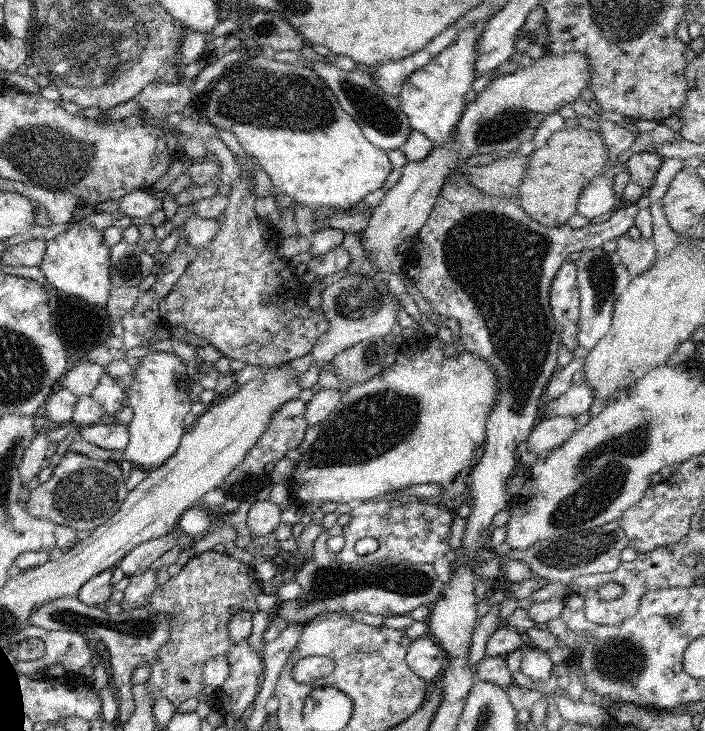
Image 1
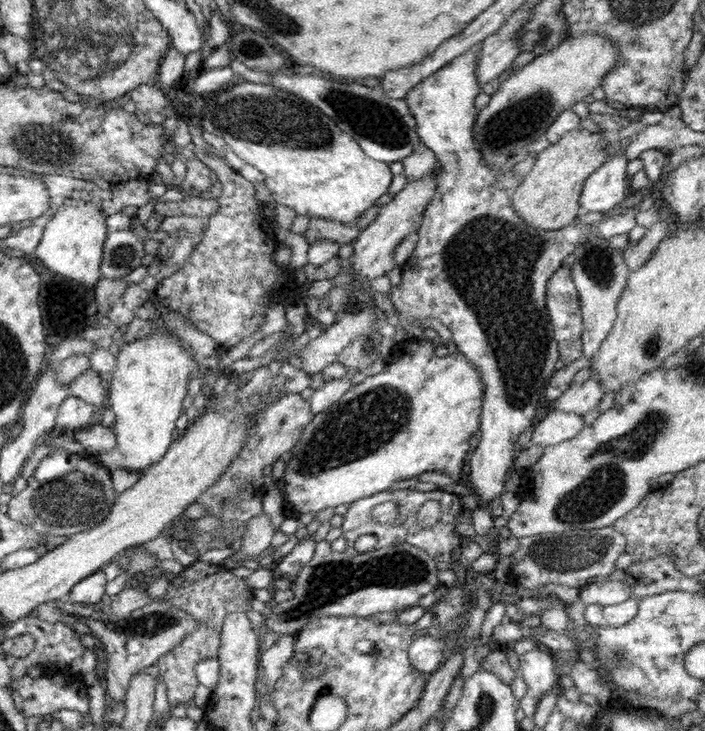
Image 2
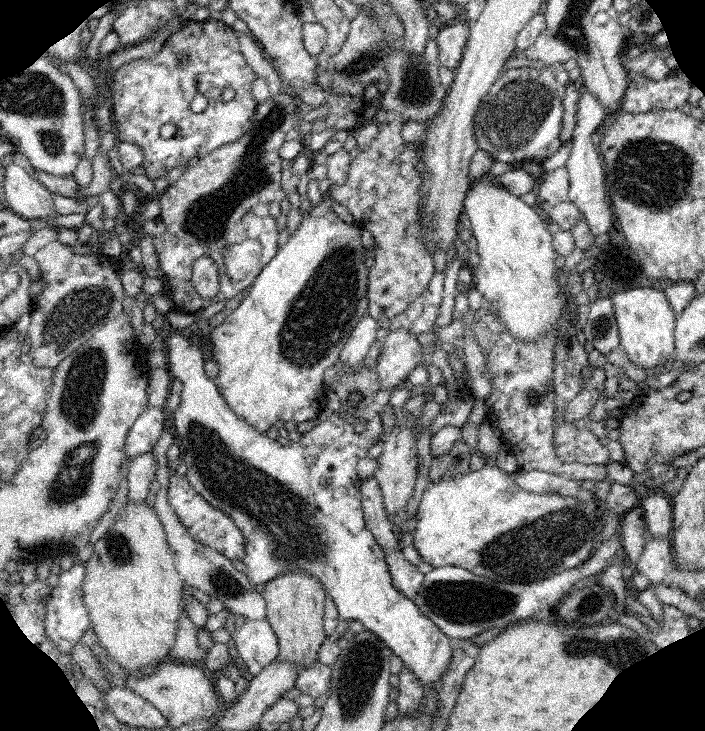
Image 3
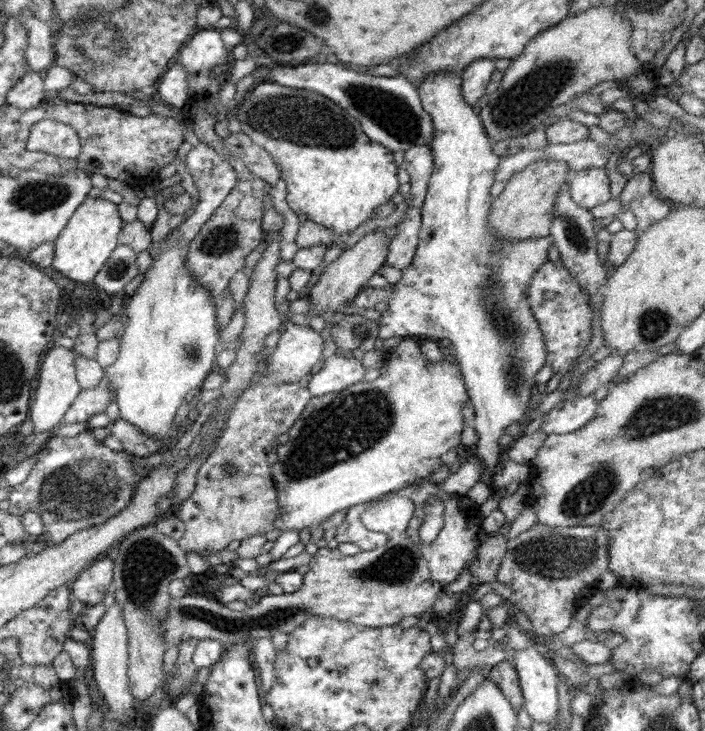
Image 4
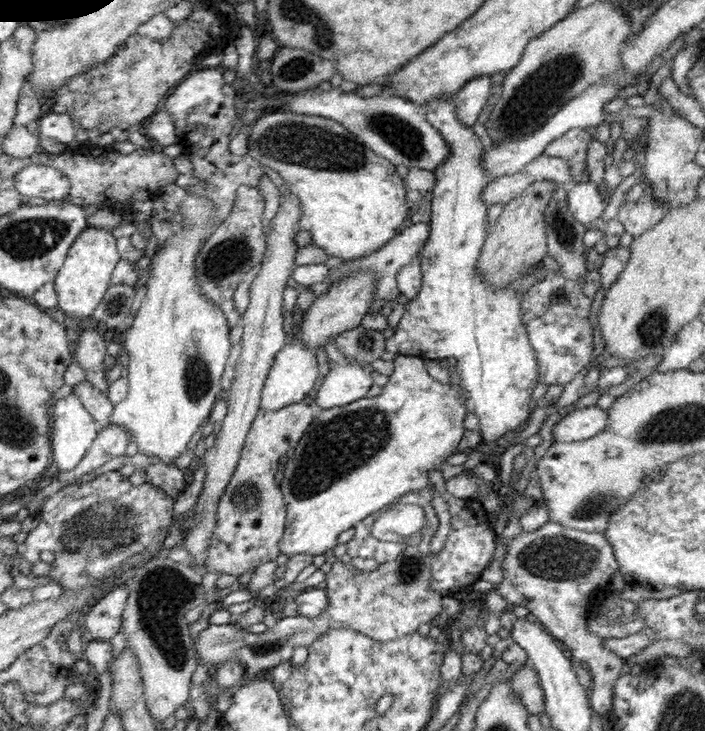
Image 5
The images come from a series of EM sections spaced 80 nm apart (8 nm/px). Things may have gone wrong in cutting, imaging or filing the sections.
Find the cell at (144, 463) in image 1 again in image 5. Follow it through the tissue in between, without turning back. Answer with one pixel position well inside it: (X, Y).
(178, 348)

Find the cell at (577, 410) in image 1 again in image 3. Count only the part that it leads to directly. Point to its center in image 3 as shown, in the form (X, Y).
(142, 470)

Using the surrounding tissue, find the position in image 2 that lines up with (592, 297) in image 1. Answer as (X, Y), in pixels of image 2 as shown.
(593, 299)

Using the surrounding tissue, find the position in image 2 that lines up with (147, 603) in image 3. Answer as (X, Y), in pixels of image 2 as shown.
(667, 271)

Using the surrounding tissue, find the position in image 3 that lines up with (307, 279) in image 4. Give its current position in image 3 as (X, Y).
(433, 415)

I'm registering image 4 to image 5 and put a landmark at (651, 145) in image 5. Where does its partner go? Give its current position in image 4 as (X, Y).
(659, 136)

